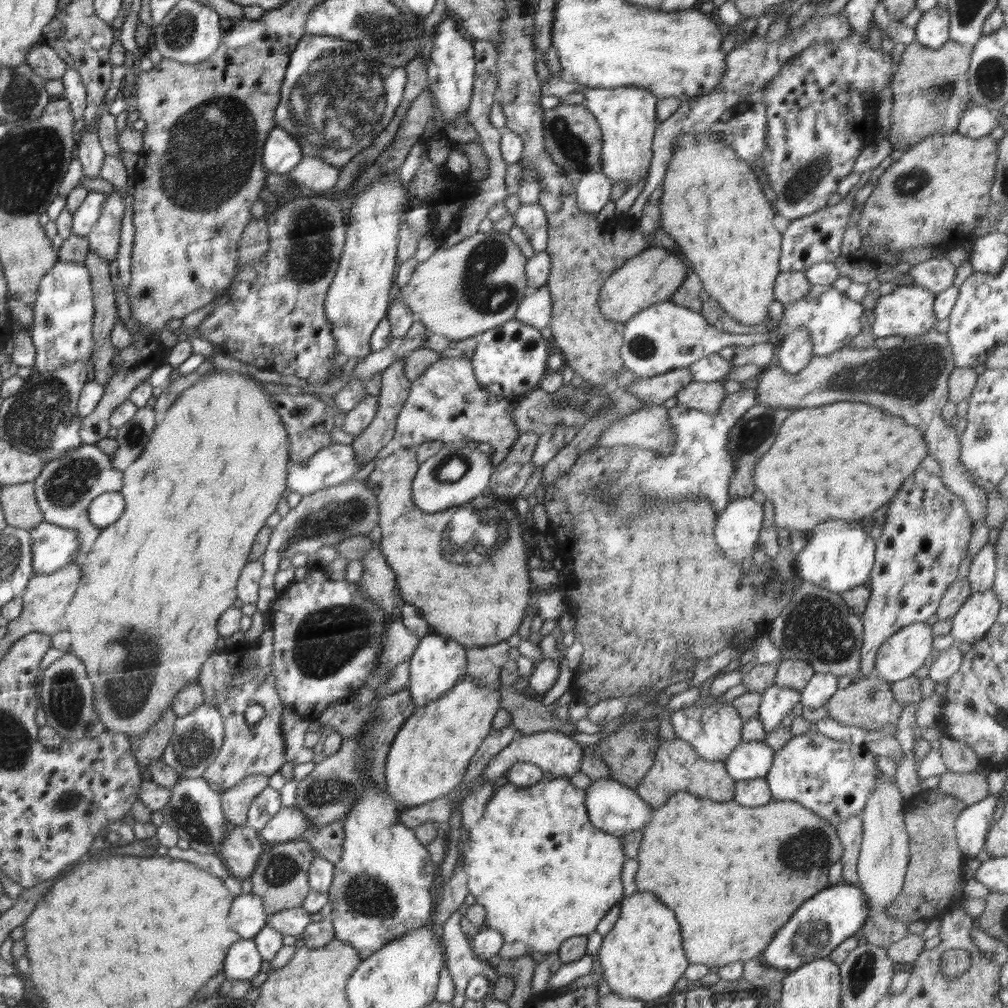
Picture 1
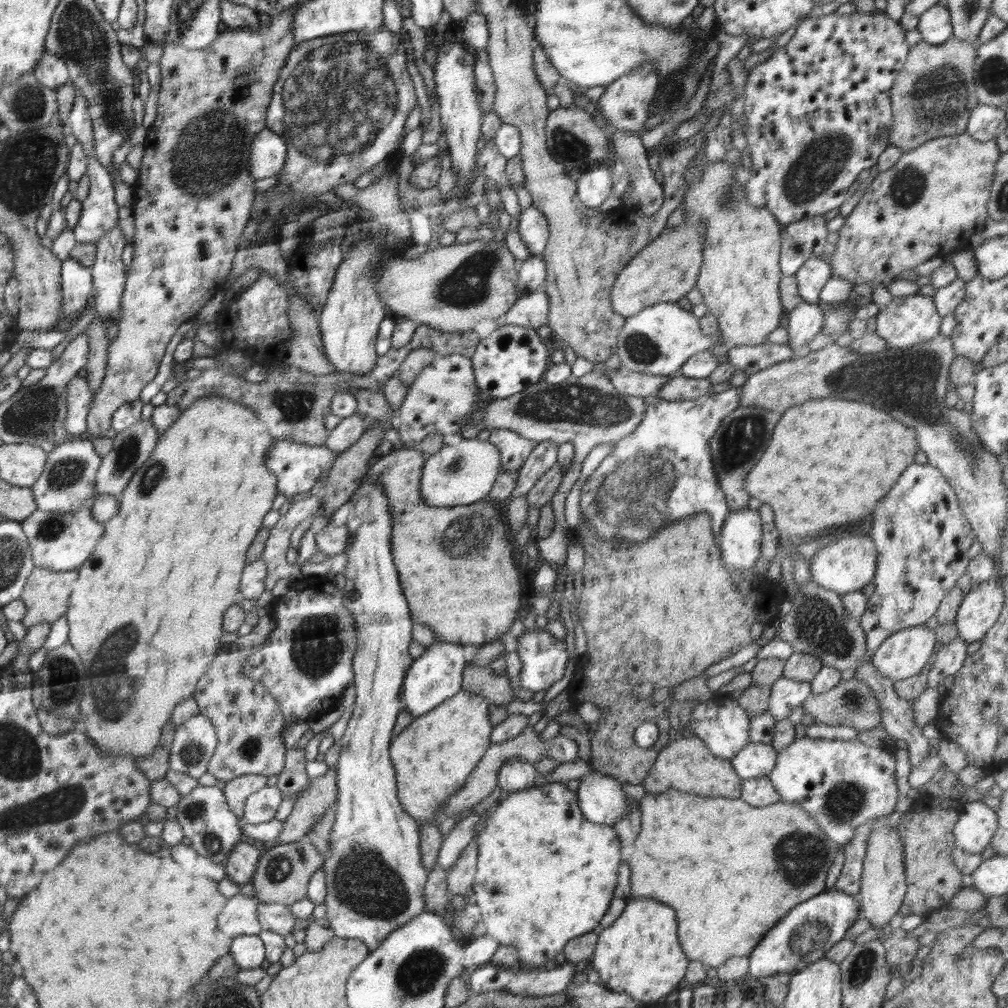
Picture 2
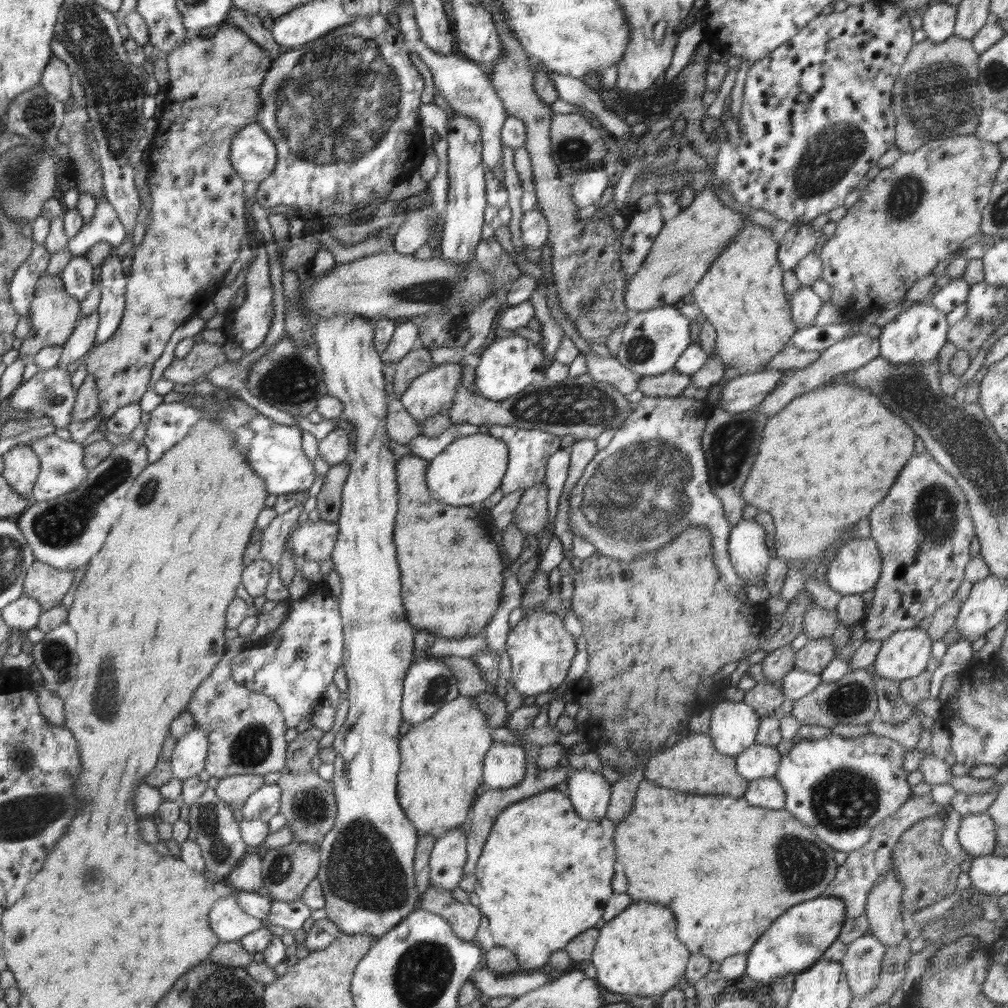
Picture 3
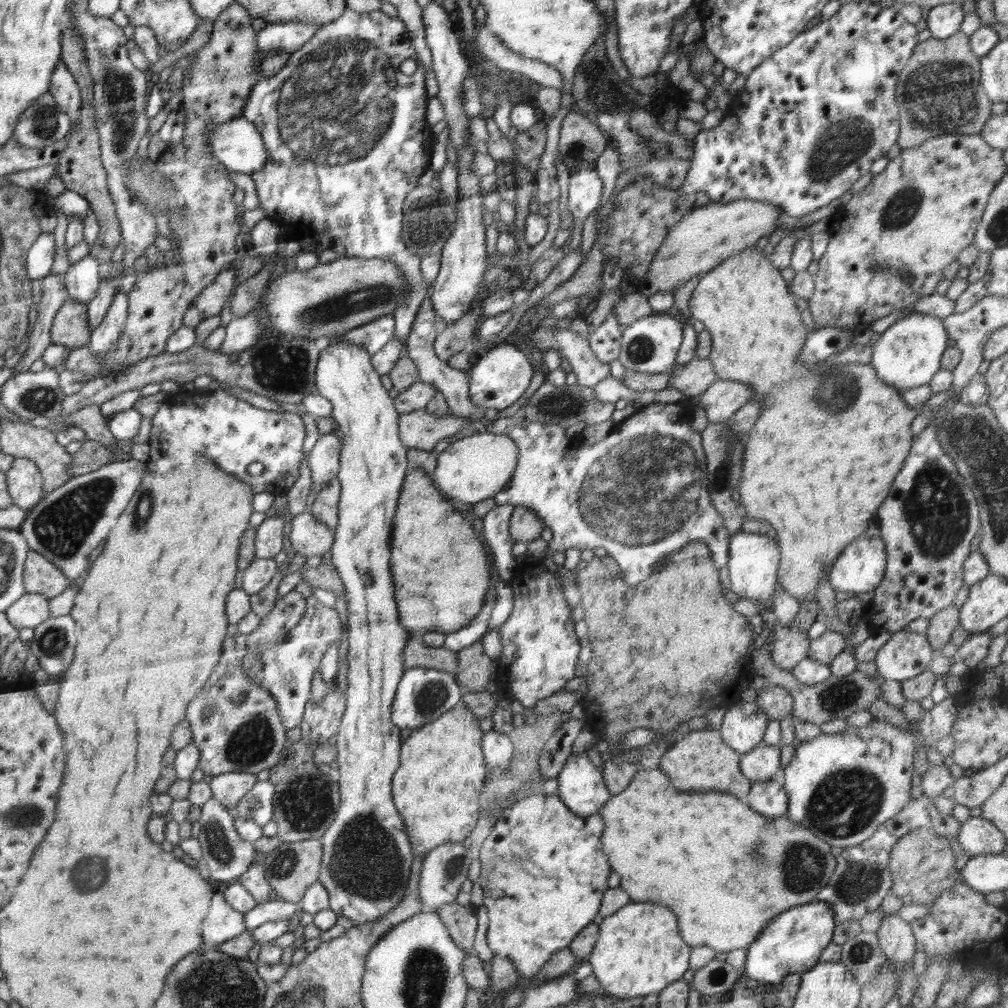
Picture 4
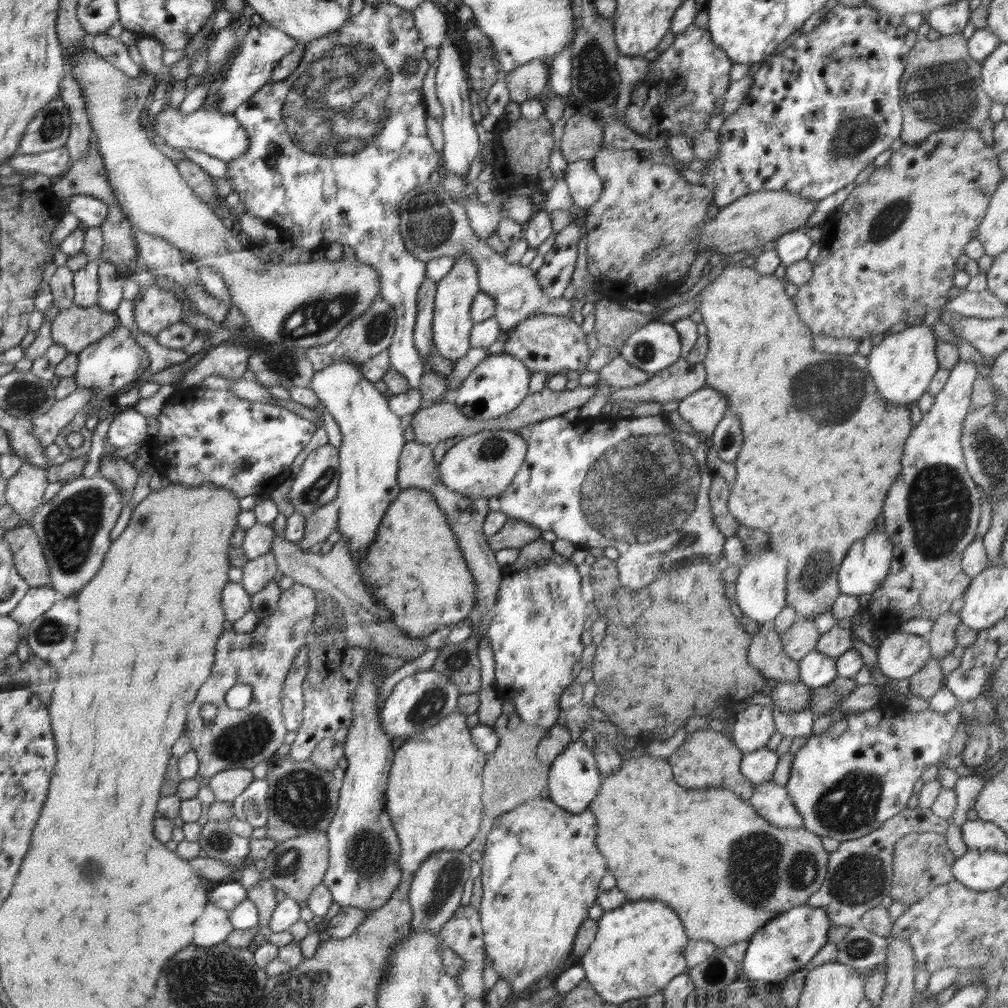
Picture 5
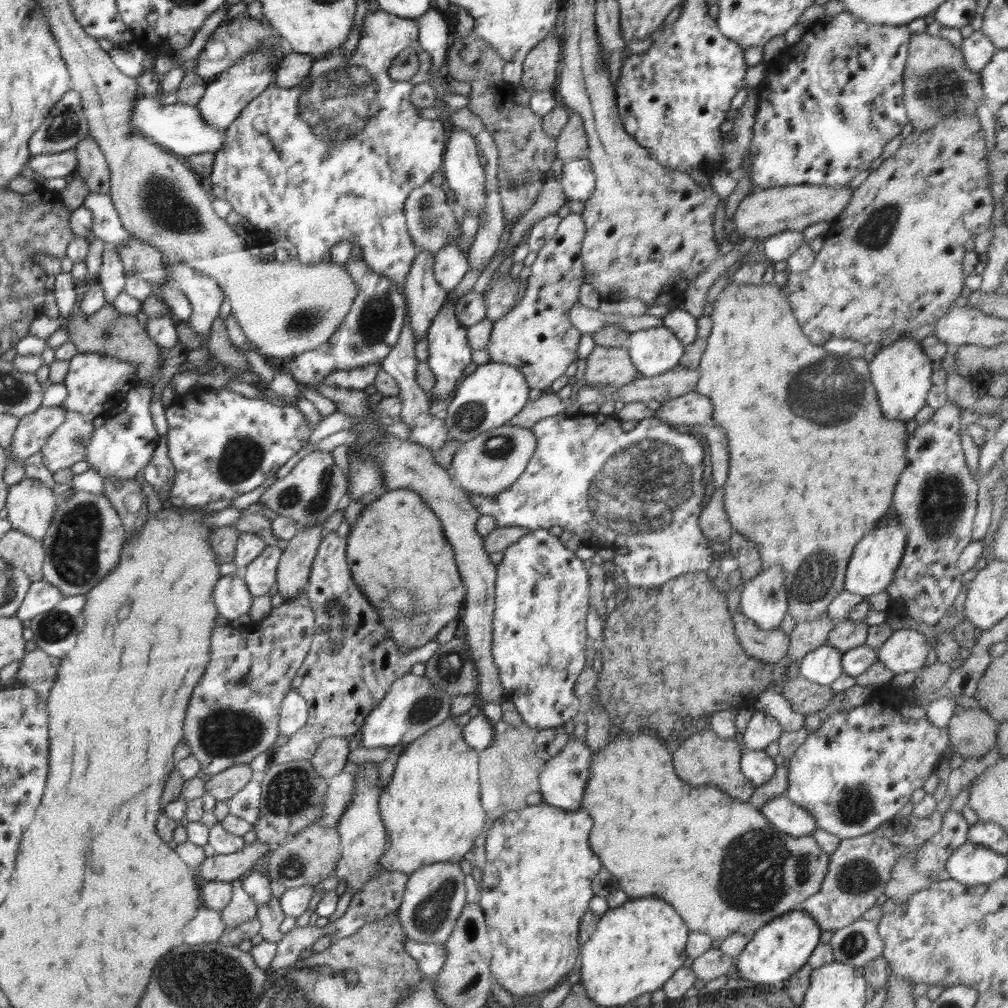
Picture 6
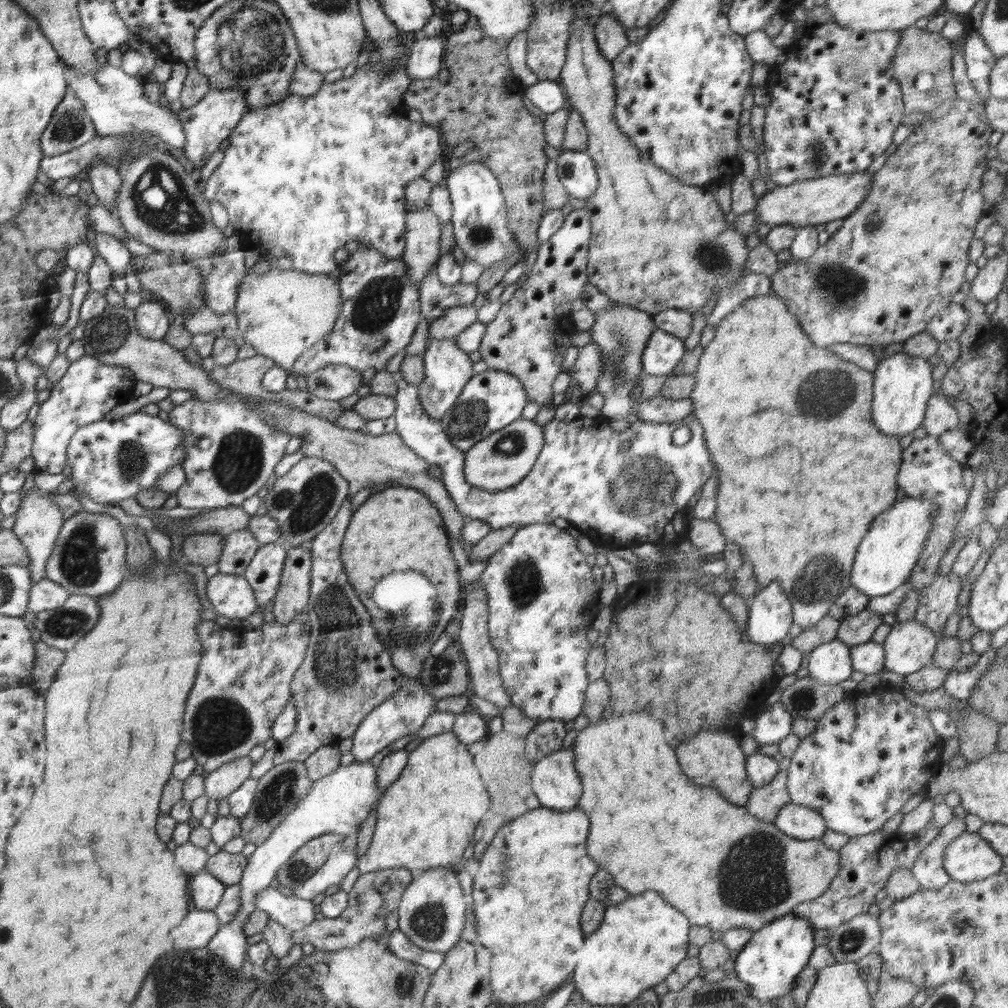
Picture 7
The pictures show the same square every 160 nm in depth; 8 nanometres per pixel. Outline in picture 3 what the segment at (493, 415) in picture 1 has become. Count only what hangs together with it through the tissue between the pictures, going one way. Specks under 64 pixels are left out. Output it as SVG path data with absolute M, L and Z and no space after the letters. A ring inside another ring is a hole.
M462 361L439 363L415 378L398 396L406 412L420 423L437 414L449 414L463 373Z

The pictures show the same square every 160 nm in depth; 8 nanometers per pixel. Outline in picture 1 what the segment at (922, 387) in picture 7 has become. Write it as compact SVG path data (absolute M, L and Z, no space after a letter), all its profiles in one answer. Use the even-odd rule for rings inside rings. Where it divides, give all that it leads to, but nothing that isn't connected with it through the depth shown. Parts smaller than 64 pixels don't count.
M900 285L893 292L881 296L873 308L874 323L872 324L872 335L875 338L892 336L922 336L930 332L937 322L933 309L935 292L922 288L918 285Z

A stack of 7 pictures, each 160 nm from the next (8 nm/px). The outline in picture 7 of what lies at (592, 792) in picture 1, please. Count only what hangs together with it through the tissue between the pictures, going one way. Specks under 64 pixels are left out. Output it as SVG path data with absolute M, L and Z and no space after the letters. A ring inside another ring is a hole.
M559 749L534 764L531 787L541 807L560 811L573 810L583 786L574 764L572 750Z

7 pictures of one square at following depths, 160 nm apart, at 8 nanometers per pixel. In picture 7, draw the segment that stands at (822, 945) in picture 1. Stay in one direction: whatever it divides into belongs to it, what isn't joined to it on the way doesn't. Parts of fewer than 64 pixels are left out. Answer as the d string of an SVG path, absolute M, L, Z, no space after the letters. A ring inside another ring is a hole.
M792 912L773 919L751 936L742 951L734 954L734 970L737 977L748 986L760 984L780 984L782 988L794 988L795 978L808 965L812 952L815 950L814 932L810 923Z

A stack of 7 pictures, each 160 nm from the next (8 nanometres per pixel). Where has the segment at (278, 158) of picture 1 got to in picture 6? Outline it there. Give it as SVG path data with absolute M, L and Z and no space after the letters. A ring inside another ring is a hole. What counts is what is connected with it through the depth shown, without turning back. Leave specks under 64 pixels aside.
M139 93L131 123L136 130L142 132L154 143L161 145L165 150L180 158L202 152L218 152L225 144L225 132L211 127L199 115L196 106L188 106L178 102L166 105L160 101L159 96L152 97Z

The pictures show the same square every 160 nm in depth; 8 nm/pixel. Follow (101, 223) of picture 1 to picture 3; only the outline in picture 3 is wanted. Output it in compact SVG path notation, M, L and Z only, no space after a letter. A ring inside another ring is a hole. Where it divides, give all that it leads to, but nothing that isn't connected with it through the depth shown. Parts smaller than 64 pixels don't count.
M115 248L103 261L99 286L101 296L100 303L96 308L101 321L96 333L98 344L113 339L124 318L125 295L128 294L128 285Z

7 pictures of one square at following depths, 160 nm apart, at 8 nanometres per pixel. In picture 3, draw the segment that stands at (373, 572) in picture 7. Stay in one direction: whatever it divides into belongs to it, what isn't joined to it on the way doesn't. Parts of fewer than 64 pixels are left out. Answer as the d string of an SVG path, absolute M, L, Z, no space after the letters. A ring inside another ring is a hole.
M404 455L396 464L398 506L393 539L402 572L401 597L407 621L416 630L426 630L439 638L476 636L490 624L501 603L505 565L486 522L472 507L460 507L436 500L428 490L426 472L429 461Z

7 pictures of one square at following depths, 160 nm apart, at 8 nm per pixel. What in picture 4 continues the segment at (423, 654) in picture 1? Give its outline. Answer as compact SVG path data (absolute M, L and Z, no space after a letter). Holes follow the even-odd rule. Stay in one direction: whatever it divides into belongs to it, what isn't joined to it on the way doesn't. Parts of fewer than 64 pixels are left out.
M425 667L406 669L398 683L390 718L399 729L416 730L452 710L461 700L461 696L461 688L456 684L454 673Z

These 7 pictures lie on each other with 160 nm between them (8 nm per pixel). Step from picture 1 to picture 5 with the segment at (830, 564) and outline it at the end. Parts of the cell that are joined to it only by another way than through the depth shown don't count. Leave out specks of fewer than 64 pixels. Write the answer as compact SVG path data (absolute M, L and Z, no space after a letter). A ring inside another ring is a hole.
M874 530L855 542L838 567L839 591L852 596L872 594L886 578L892 555L893 544L886 532Z

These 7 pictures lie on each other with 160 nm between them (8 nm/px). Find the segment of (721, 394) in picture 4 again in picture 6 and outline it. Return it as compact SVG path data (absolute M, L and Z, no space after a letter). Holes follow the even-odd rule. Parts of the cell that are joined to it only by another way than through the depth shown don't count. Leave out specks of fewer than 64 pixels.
M696 390L662 402L656 412L656 417L672 426L681 424L706 425L713 422L713 404L707 396Z

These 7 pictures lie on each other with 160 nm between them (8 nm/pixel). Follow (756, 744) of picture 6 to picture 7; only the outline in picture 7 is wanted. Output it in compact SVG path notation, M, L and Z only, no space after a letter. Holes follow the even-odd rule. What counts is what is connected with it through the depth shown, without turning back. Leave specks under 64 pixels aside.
M775 697L760 709L760 714L755 719L752 738L758 743L759 747L777 744L791 734L793 721L793 717Z

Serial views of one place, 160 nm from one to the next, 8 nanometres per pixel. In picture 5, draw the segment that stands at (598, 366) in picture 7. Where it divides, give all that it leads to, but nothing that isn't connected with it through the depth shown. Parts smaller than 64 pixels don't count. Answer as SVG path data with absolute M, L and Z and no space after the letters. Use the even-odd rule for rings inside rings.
M617 355L610 363L598 371L599 380L609 382L619 388L632 388L646 382L651 374L632 366L624 360L622 355Z

